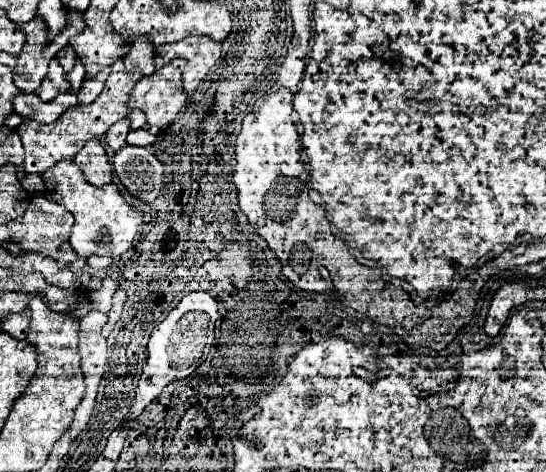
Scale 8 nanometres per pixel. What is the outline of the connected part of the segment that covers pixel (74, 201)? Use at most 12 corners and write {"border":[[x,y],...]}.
{"border":[[72,159],[42,177],[74,215],[80,257],[130,249],[142,213],[116,183],[88,183]]}

